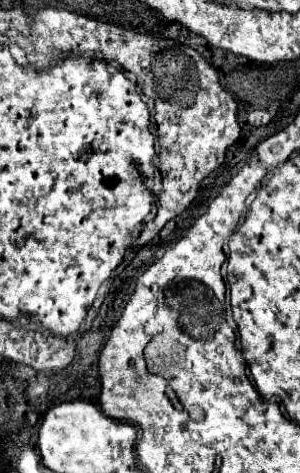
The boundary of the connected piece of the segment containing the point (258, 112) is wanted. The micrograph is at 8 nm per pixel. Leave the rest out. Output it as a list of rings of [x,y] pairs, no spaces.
[[[255,109],[249,113],[249,123],[253,127],[261,127],[261,125],[267,125],[271,121],[271,115],[267,109]]]

